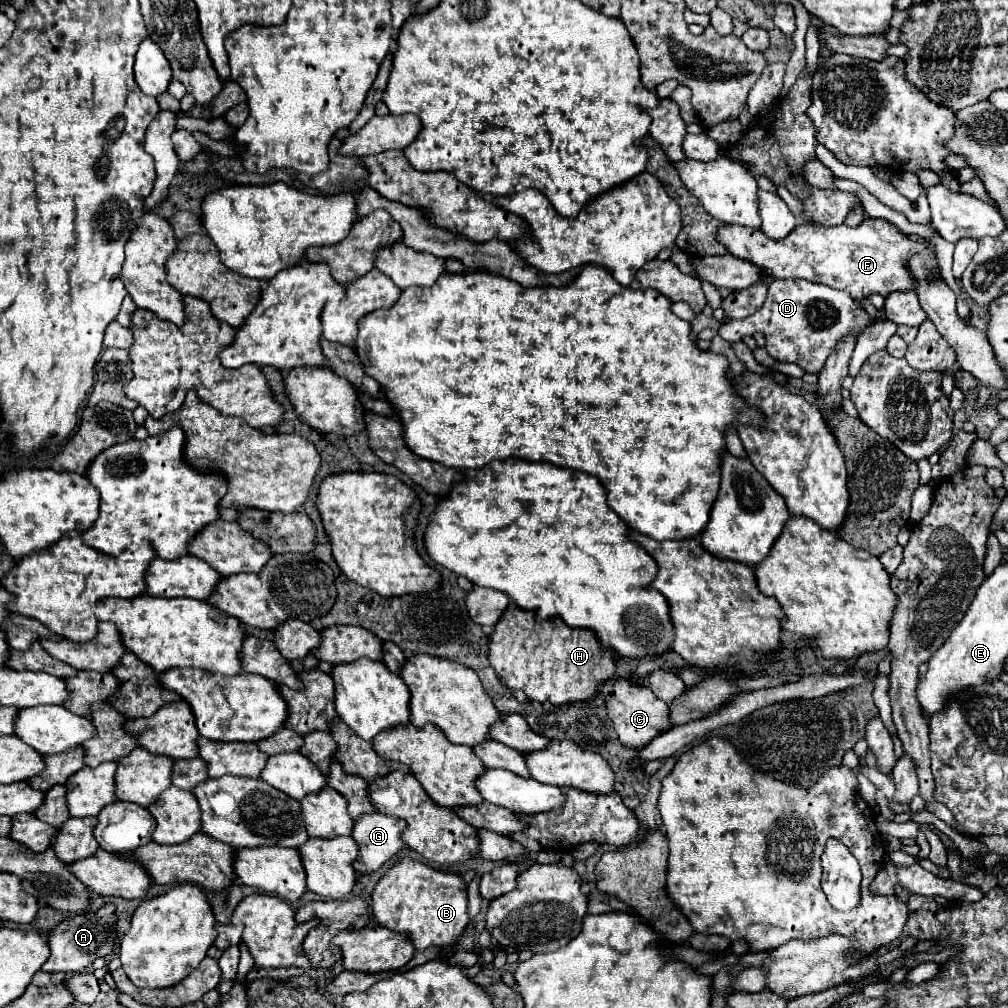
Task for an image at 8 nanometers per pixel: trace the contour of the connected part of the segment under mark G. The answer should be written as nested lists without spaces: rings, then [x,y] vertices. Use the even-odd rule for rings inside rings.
[[[362,815],[354,821],[352,839],[358,843],[358,857],[354,861],[356,873],[378,871],[402,847],[402,831],[406,823],[392,815]]]

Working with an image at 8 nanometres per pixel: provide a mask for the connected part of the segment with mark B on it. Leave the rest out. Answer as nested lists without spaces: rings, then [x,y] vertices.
[[[404,857],[400,863],[390,867],[374,887],[372,915],[378,925],[406,933],[418,951],[428,947],[452,947],[470,923],[464,879],[456,873],[444,873]]]

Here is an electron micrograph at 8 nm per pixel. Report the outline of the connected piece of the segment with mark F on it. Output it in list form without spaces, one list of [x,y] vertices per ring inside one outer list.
[[[872,217],[864,219],[864,223],[854,229],[848,225],[796,225],[794,231],[780,241],[768,239],[760,229],[722,225],[718,227],[718,241],[730,255],[750,261],[770,279],[806,279],[812,283],[822,283],[832,289],[848,291],[854,301],[862,301],[872,293],[888,297],[894,291],[914,289],[916,281],[906,269],[906,261],[924,249],[924,243],[906,239],[906,235],[892,223]]]

